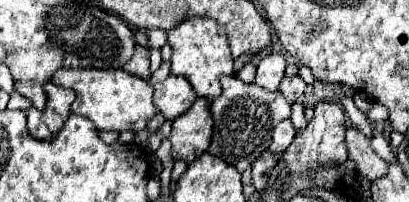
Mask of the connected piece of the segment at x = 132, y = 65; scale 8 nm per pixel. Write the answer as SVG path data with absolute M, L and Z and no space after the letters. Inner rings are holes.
M137 45L133 57L127 61L127 65L123 69L129 71L129 73L133 73L133 75L137 75L137 77L141 77L141 79L145 79L145 81L149 81L151 79L151 71L149 71L149 51L145 47Z

